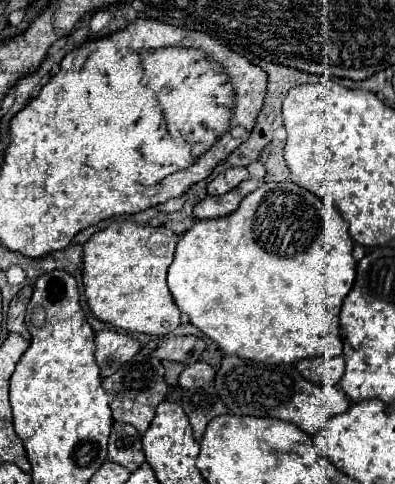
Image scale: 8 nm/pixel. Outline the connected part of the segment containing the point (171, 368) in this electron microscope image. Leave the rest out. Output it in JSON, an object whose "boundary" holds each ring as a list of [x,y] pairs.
{"boundary":[[[162,362],[162,366],[166,368],[166,382],[170,384],[170,386],[174,386],[174,384],[178,384],[178,376],[182,374],[182,364],[178,364],[178,362]]]}

